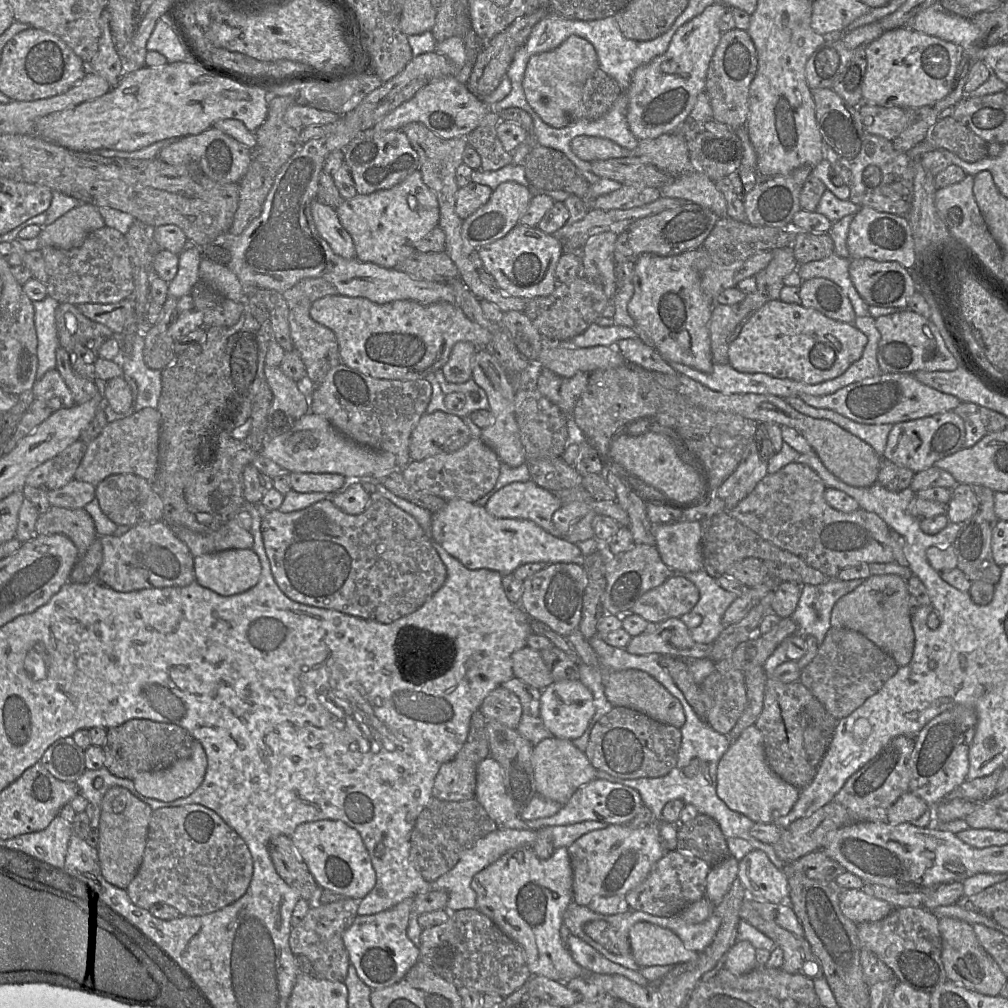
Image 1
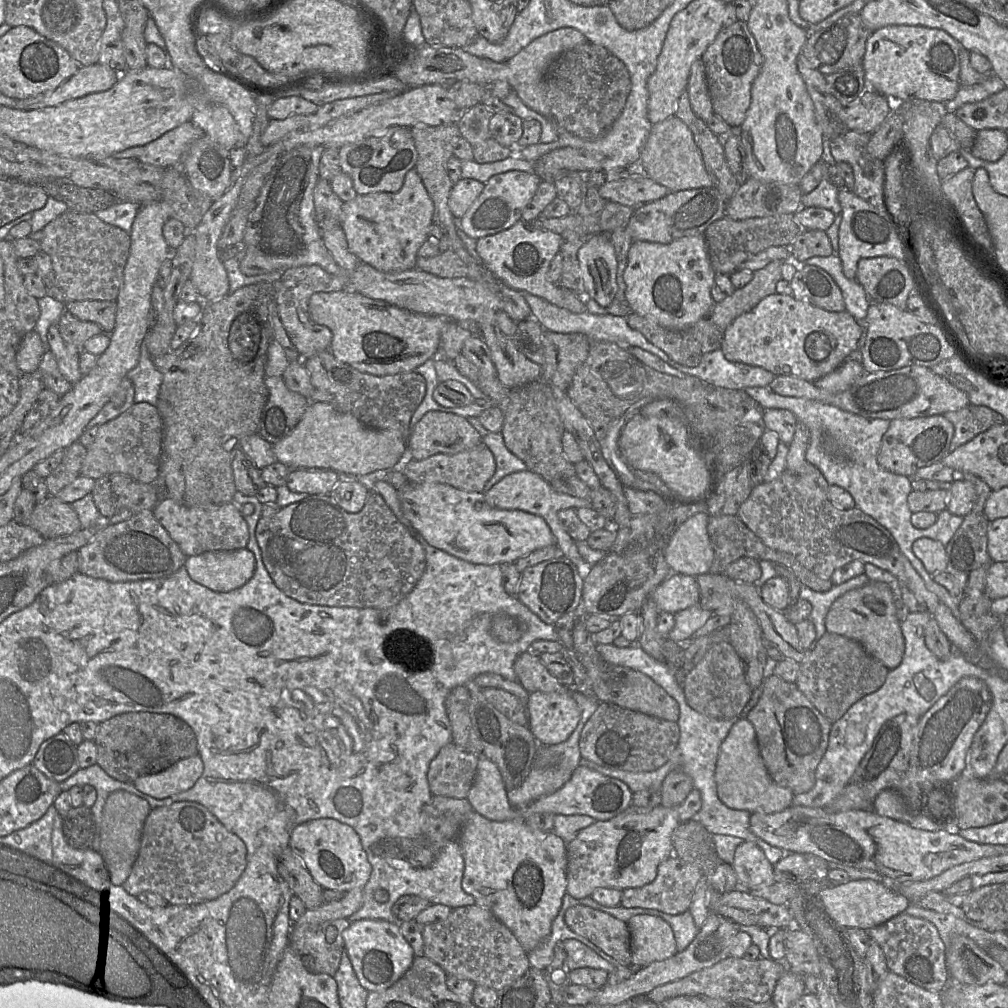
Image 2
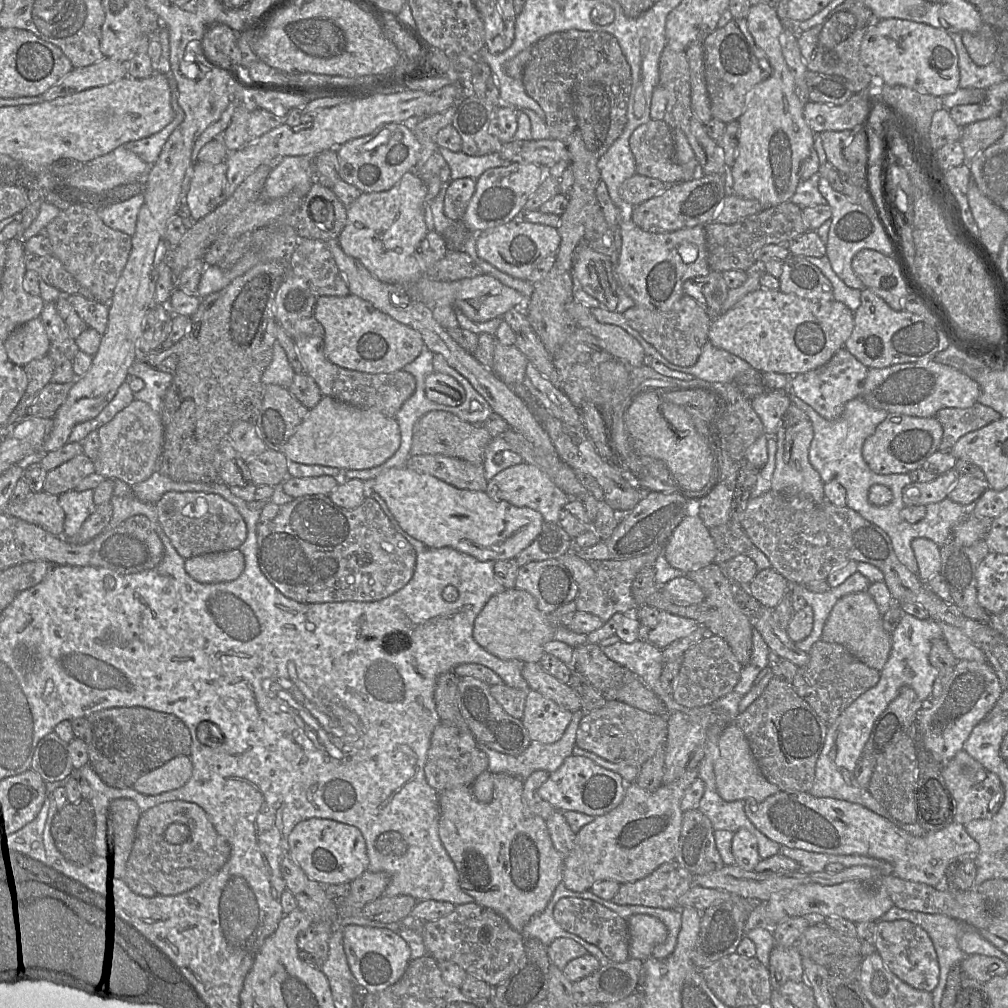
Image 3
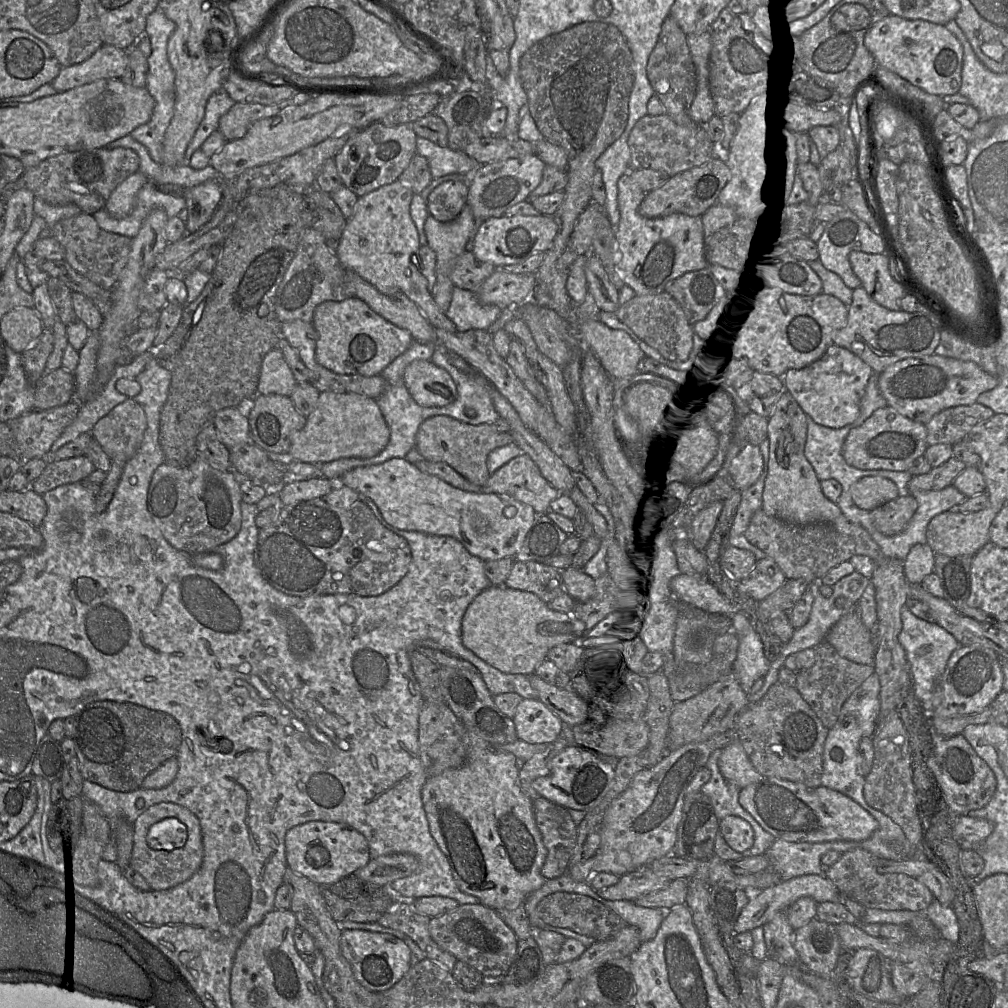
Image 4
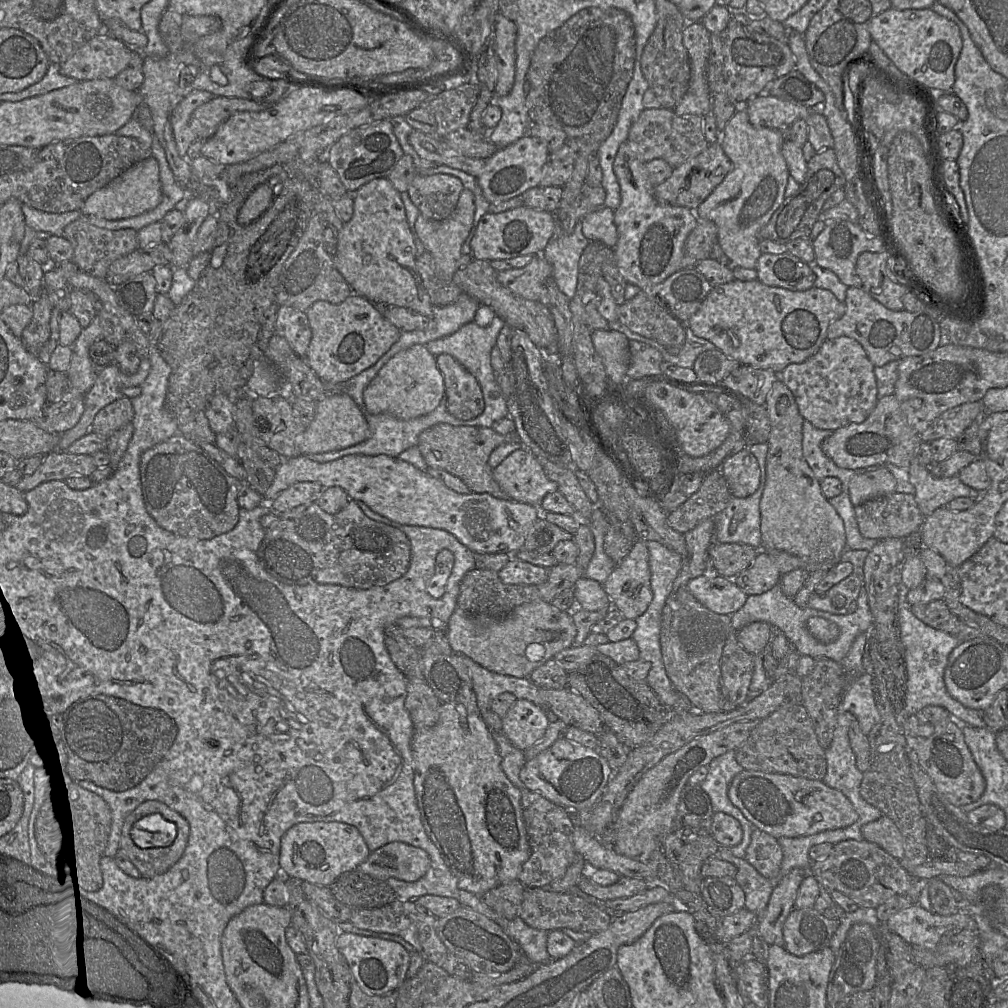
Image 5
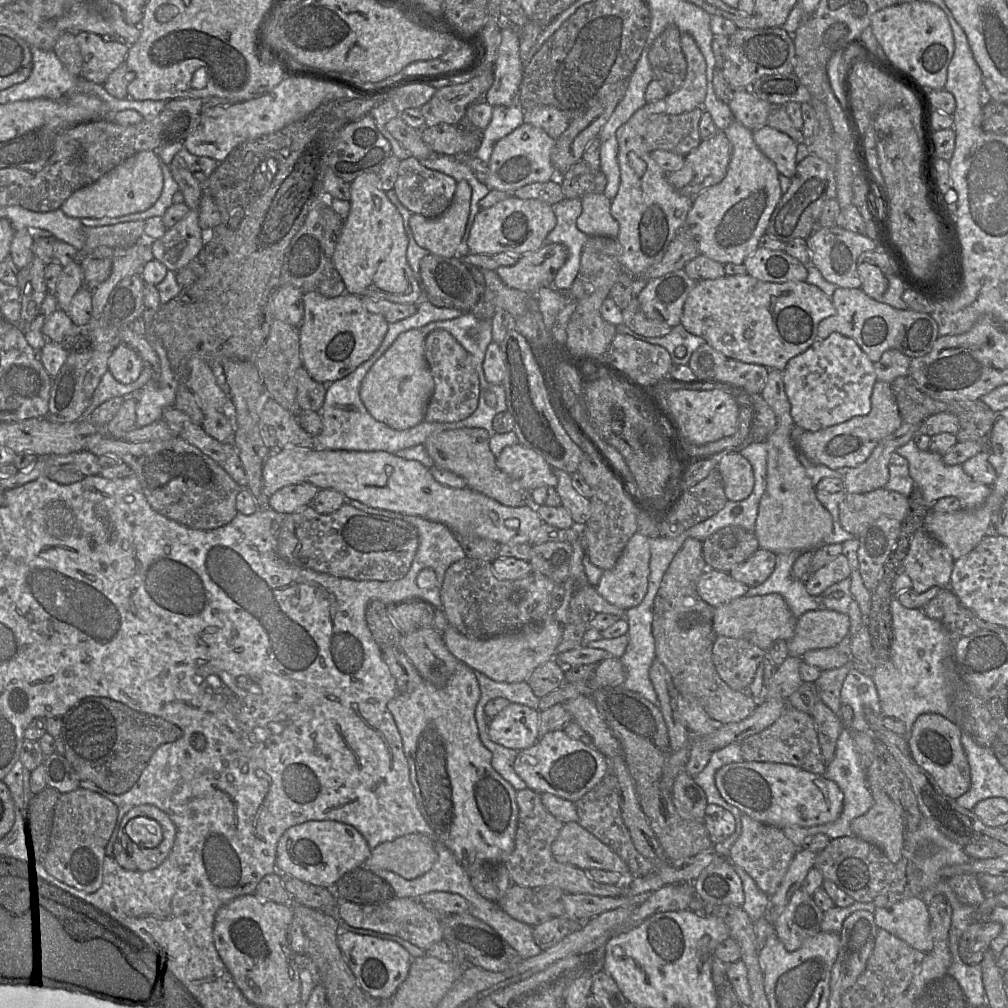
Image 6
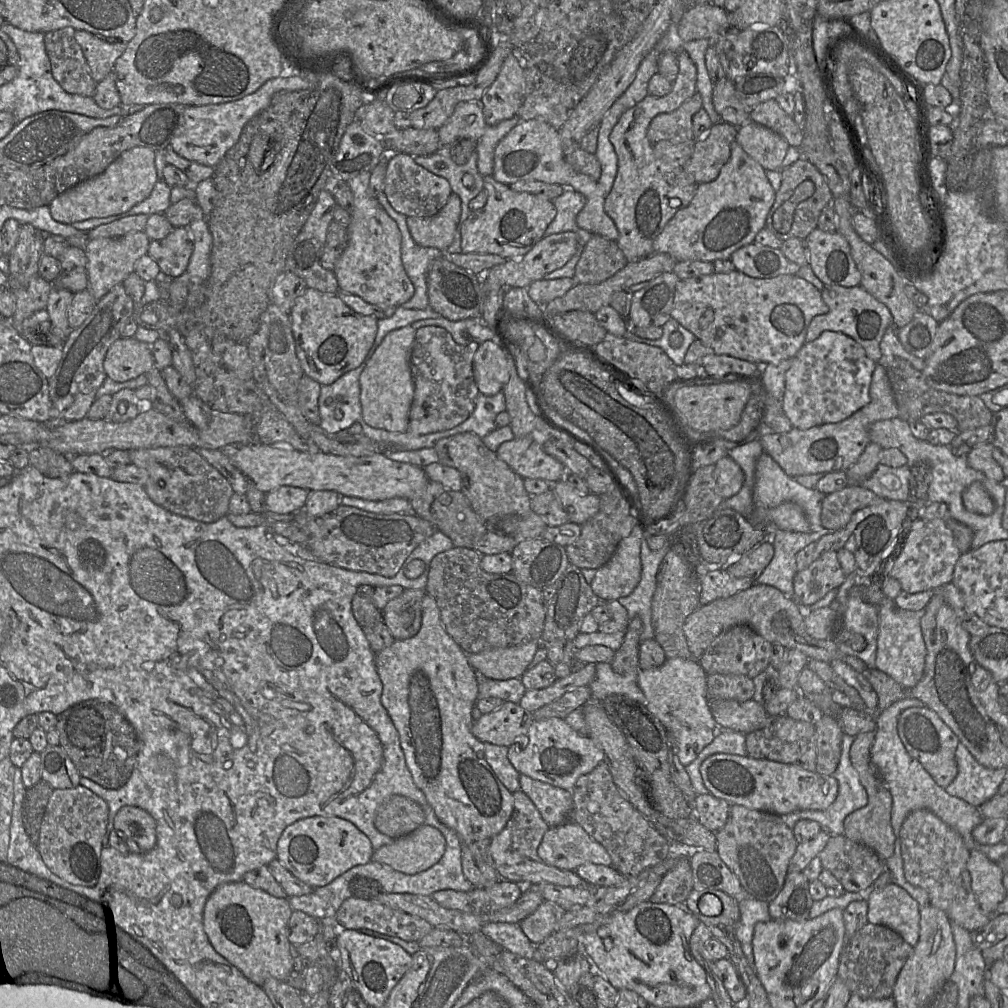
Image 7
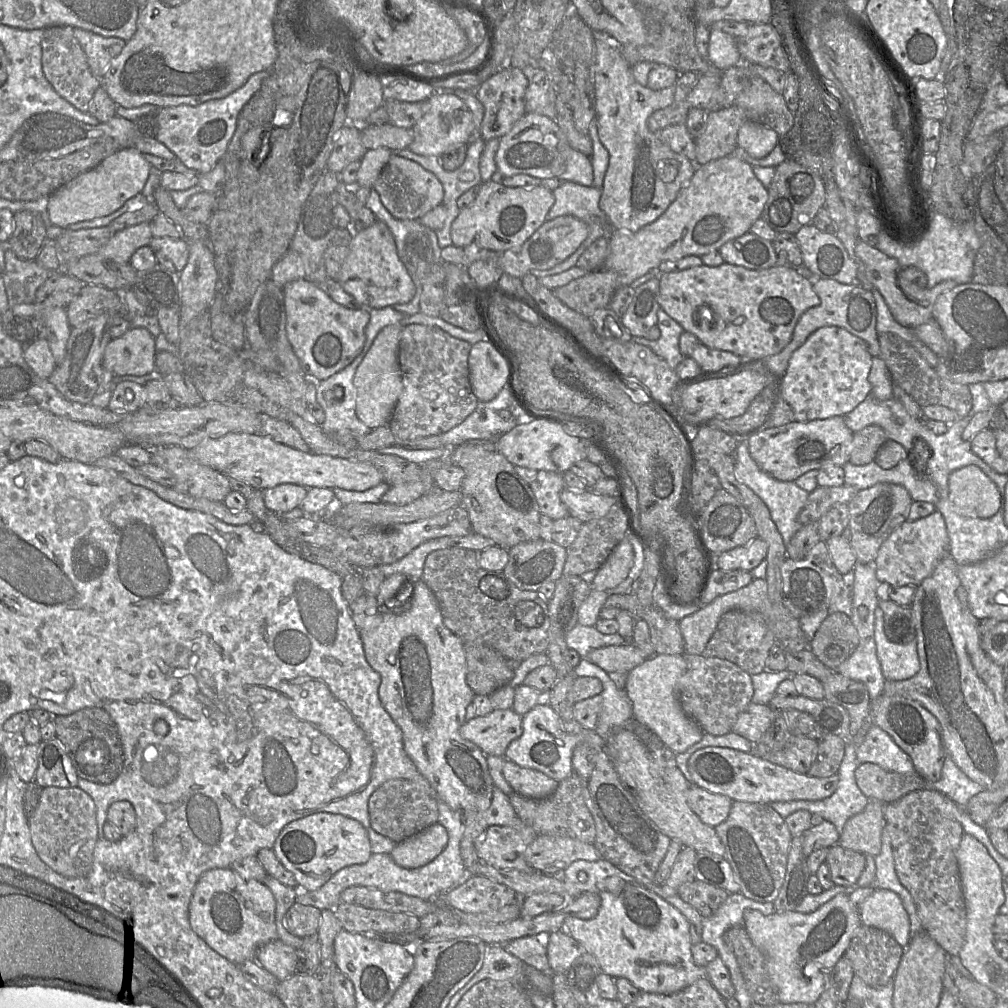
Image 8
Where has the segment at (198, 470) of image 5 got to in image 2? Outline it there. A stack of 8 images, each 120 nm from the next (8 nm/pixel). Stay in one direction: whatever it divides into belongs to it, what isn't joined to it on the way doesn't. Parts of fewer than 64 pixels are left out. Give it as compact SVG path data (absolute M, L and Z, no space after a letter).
M160 498L152 511L155 518L187 557L209 551L235 551L247 546L248 525L234 502L187 507L172 499Z

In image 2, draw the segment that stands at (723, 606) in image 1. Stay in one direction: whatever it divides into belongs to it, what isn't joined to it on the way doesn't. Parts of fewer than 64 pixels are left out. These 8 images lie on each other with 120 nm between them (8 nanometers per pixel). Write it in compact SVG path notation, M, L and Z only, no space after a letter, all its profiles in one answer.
M698 603L675 613L675 625L669 632L667 638L676 643L685 644L689 642L693 634L701 628L712 615L713 612L702 609Z

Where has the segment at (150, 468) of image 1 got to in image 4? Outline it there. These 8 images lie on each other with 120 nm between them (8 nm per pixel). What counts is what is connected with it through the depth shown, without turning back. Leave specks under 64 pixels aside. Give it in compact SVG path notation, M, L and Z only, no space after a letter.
M128 398L102 417L91 433L111 461L125 464L137 452L146 428L143 408Z

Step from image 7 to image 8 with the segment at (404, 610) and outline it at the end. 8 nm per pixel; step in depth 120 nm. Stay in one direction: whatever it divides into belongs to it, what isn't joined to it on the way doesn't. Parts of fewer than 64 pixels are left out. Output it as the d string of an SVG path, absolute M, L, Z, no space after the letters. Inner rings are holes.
M394 573L385 576L380 585L379 592L376 596L378 612L401 614L409 609L410 600L413 594L413 582L407 576L400 573ZM397 597L400 599L399 608L387 608L383 605L389 598Z

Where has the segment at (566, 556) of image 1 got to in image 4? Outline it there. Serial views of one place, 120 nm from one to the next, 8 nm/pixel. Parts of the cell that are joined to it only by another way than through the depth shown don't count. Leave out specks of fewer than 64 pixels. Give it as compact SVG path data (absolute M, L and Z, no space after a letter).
M390 458L380 464L353 468L339 478L338 484L373 500L384 520L393 527L453 537L469 553L484 561L514 558L539 515L530 505L508 496L456 488L420 471L405 458Z

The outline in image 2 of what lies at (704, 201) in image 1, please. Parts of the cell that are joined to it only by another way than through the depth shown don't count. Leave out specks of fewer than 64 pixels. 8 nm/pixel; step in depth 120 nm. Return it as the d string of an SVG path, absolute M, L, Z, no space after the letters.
M675 116L652 124L641 149L638 167L638 170L656 183L665 186L670 192L713 186L692 132L681 119Z

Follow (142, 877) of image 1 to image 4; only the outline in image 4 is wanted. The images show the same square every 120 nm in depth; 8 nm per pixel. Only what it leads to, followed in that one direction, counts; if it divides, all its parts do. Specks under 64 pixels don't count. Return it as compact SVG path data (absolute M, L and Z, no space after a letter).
M161 802L147 808L133 823L133 849L130 866L135 869L152 890L173 888L190 879L201 867L204 850L199 819L185 807L172 802Z

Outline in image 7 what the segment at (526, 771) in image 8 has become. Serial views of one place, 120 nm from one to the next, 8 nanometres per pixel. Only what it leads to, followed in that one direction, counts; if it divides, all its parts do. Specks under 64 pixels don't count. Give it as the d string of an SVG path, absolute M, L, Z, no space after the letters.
M523 774L519 776L519 784L520 790L531 799L549 827L557 827L568 821L569 817L572 819L571 791L554 787Z

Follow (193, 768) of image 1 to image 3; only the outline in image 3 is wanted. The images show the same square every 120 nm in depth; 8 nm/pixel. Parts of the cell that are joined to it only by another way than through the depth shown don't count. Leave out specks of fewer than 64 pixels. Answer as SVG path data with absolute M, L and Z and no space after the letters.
M178 756L141 776L133 788L146 795L157 795L178 789L191 778L193 764L188 756Z

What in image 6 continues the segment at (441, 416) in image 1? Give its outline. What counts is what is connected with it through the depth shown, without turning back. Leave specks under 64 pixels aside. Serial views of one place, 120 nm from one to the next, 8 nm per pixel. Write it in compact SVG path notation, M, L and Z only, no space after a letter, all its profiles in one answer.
M459 428L434 432L424 442L424 447L432 458L434 465L449 470L462 477L467 487L498 503L521 507L530 502L530 492L520 489L505 473L496 465L496 456L489 447L490 434L481 428Z

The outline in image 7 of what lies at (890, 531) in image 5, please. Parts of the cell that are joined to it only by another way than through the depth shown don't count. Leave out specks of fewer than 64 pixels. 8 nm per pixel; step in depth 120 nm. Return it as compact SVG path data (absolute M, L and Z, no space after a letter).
M848 484L842 490L827 494L822 502L821 524L829 531L845 527L852 515L881 498L860 484Z

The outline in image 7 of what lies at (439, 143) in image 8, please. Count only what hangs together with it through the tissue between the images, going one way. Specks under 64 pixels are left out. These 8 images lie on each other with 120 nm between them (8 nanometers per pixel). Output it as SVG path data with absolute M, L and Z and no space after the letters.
M464 101L456 105L452 115L437 132L441 147L449 147L463 138L477 141L486 127L480 101Z

